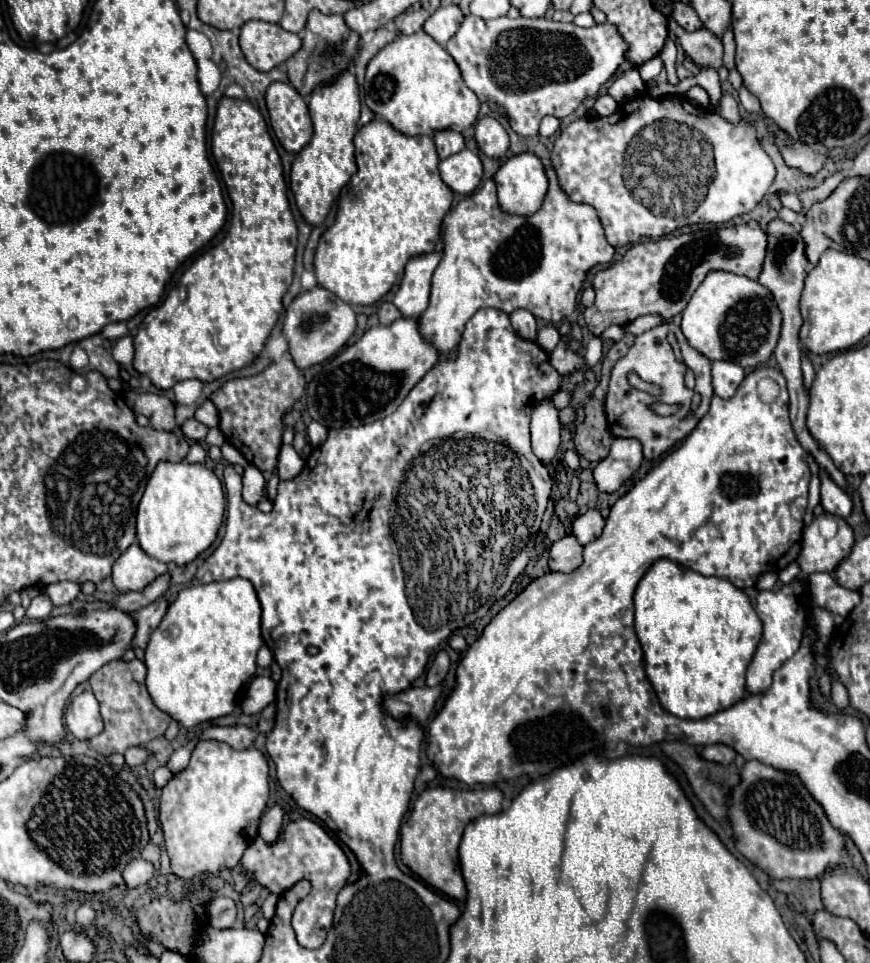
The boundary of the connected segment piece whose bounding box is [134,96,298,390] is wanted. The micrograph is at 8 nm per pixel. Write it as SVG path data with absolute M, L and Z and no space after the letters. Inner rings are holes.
M222 96L212 128L212 154L232 200L230 230L220 244L192 262L166 300L146 314L134 336L134 368L140 374L146 374L160 390L168 390L176 382L188 378L210 382L250 364L264 348L266 338L278 322L282 296L292 284L298 230L287 198L288 186L268 126L248 100Z

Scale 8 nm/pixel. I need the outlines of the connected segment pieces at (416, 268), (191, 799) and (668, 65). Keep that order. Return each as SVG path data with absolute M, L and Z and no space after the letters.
M430 252L430 254L420 254L408 260L404 278L392 300L394 306L404 316L416 318L426 310L428 298L430 298L432 272L438 266L440 258L442 258L442 252Z
M200 740L192 752L190 764L172 776L162 788L160 796L160 824L164 832L166 852L170 856L172 872L180 880L192 880L198 876L218 874L224 868L234 868L246 846L258 834L258 822L268 804L268 762L256 748L234 750L224 742Z
M668 38L659 56L664 63L664 68L667 72L668 82L670 84L678 84L680 80L678 80L678 76L676 73L676 43L672 39Z

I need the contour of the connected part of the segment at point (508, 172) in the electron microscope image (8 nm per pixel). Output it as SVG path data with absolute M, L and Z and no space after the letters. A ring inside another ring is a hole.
M528 152L508 158L494 174L494 182L500 210L514 216L532 216L532 212L538 212L548 188L542 162Z

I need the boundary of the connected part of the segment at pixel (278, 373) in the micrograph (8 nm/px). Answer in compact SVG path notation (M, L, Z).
M286 352L278 364L268 364L258 376L228 380L210 396L210 400L220 412L220 430L226 440L238 448L252 466L260 468L262 472L272 472L282 446L282 416L294 406L296 400L300 400L304 390L304 374L296 368L292 356Z

